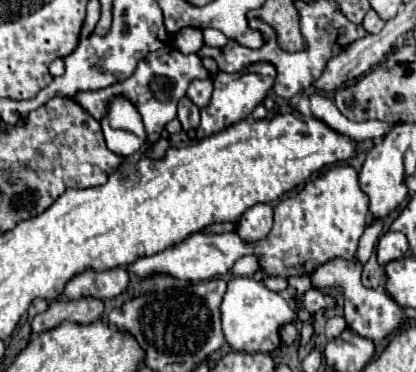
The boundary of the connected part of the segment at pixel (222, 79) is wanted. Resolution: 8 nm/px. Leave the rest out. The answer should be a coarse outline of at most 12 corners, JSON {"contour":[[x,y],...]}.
{"contour":[[275,68],[217,72],[197,128],[201,140],[245,120],[273,86]]}

